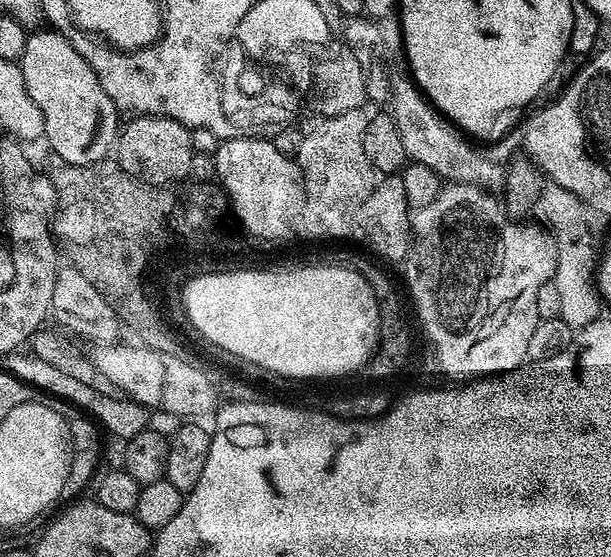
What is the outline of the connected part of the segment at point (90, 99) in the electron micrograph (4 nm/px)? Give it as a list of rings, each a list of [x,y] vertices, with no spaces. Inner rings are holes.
[[[46,29],[28,33],[21,59],[25,88],[29,88],[29,96],[33,96],[41,116],[45,116],[45,142],[51,145],[54,157],[69,164],[102,163],[109,155],[115,128],[121,123],[121,111],[109,100],[109,92],[101,88],[97,72],[93,72],[77,48],[58,30]]]

